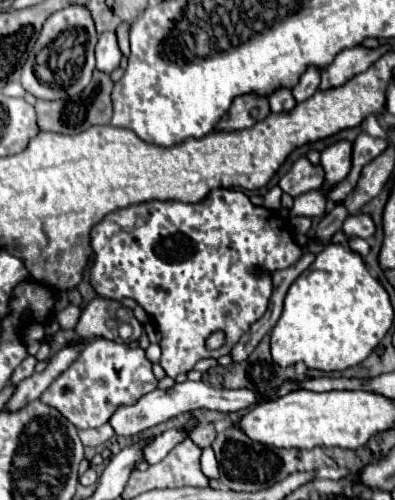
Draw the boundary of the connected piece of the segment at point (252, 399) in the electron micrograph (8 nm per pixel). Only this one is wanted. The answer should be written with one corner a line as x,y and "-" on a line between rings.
186,380
182,384
174,384
174,388
170,390
154,390
146,396
142,396
138,400
138,404
134,406
122,406
114,412
114,418
110,418
110,424
114,428
116,434
120,436
134,436
140,434
172,416
178,416
182,412
194,412
200,408
208,408
208,410
218,410
218,412
238,412
242,408
250,408
262,400
266,400
268,396
262,396
254,390
248,388
240,388
240,390
228,390
228,388
214,388
202,380

